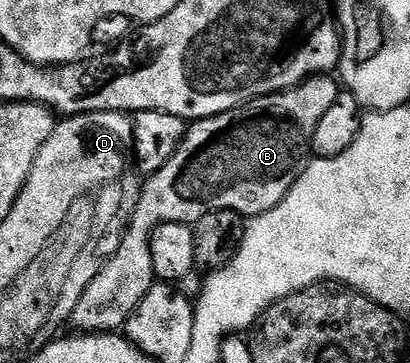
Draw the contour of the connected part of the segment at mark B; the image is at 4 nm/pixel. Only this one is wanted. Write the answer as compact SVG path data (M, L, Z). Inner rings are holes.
M335 76L309 77L294 89L266 95L257 101L247 101L237 109L191 122L180 140L176 154L166 163L166 167L151 174L143 182L136 210L125 228L118 251L104 264L102 271L94 275L90 287L82 291L82 299L78 299L78 307L74 307L70 318L71 328L76 328L73 330L80 335L116 333L123 330L130 315L134 315L138 303L146 299L156 281L154 259L150 259L150 239L152 232L162 223L192 225L202 219L202 215L219 209L243 213L245 218L251 219L278 207L278 203L286 199L290 187L294 187L313 156L314 127L318 127L318 122L326 116L327 109L334 104L334 99L338 99L341 92Z

